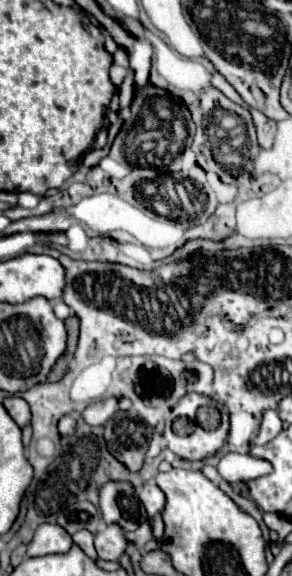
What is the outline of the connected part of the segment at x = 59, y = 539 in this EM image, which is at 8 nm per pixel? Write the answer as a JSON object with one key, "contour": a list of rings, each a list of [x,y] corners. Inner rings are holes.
{"contour":[[[58,524],[38,526],[32,542],[28,544],[28,556],[46,556],[46,554],[66,554],[72,548],[70,534]]]}

